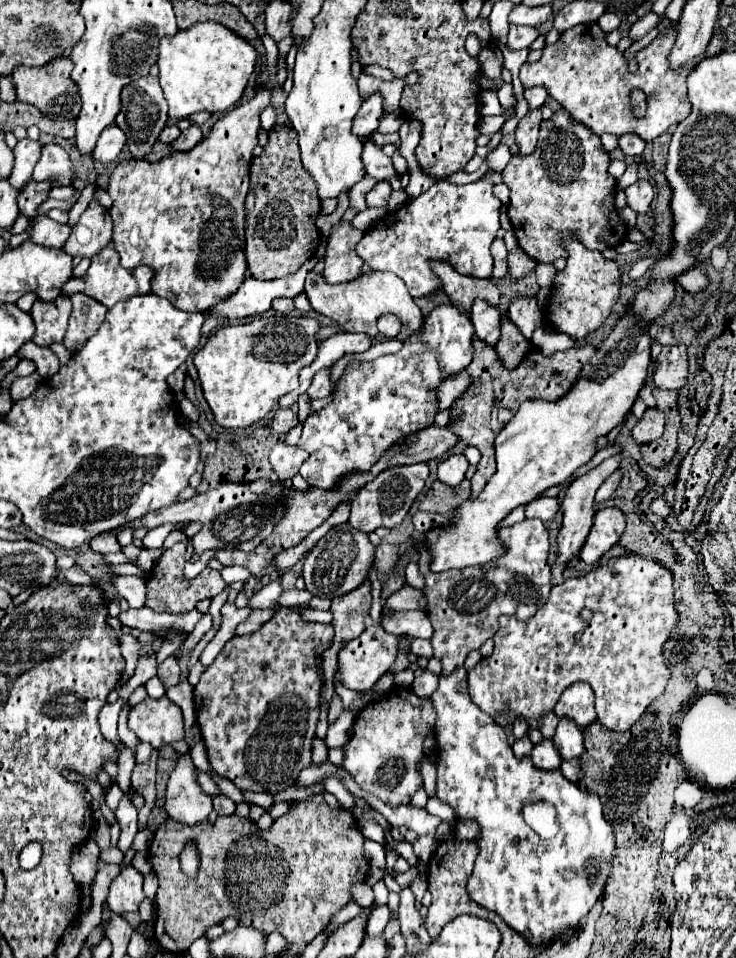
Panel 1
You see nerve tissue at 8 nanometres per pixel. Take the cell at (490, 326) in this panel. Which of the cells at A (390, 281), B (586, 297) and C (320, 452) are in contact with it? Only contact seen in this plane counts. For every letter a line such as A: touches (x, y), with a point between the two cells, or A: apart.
A: apart
B: apart
C: touches (473, 326)

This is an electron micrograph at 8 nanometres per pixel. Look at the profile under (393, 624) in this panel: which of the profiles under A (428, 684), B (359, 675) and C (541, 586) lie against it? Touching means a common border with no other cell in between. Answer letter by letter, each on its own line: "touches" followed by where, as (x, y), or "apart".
A: apart
B: touches (390, 632)
C: touches (431, 624)

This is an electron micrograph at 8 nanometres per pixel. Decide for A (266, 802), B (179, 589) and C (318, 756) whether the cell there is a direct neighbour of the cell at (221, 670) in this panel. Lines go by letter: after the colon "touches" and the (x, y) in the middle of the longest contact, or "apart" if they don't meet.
A: touches (257, 792)
B: apart
C: touches (311, 750)

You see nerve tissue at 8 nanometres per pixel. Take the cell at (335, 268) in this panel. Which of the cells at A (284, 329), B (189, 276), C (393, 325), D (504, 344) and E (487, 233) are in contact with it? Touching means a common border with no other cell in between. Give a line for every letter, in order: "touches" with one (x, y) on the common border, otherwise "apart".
A: apart
B: apart
C: apart
D: apart
E: touches (356, 248)

